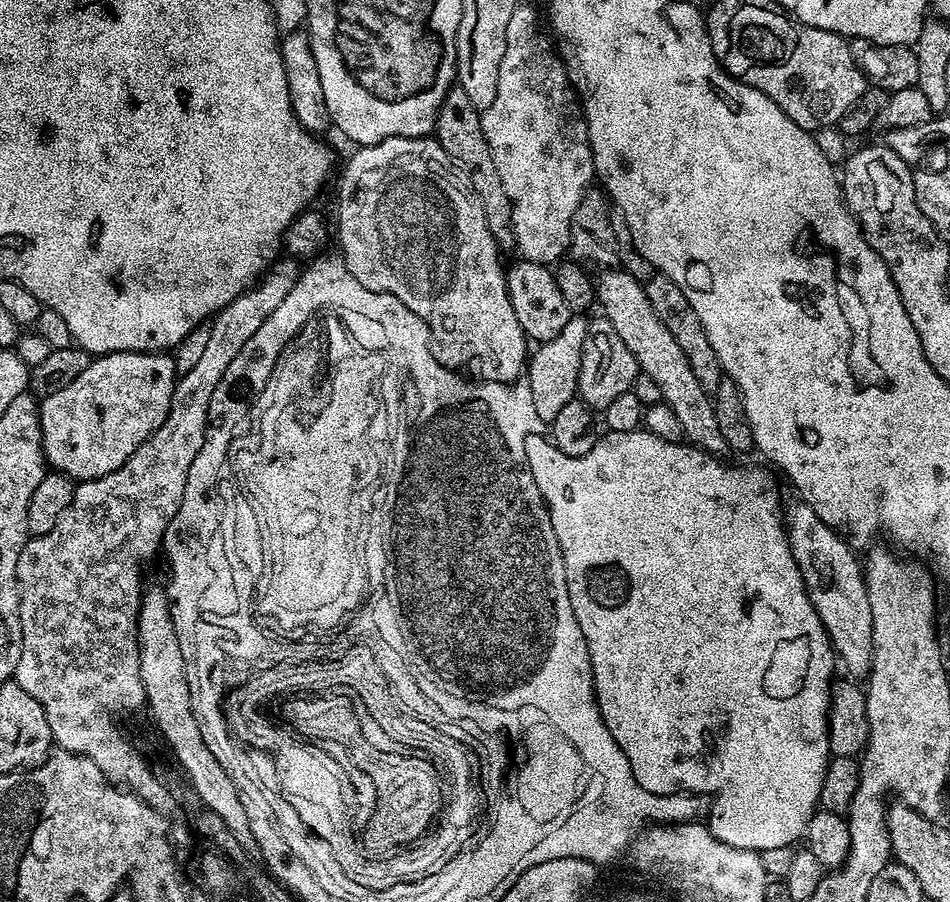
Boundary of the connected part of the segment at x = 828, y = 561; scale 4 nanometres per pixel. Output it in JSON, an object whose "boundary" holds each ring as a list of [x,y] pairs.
{"boundary":[[[793,499],[793,504],[783,509],[784,526],[788,530],[788,545],[794,554],[794,562],[800,567],[808,597],[818,614],[822,626],[832,640],[833,649],[849,677],[864,678],[872,668],[872,643],[874,642],[874,614],[870,614],[870,598],[864,581],[861,557],[856,557],[853,545],[837,529],[831,528],[802,499]]]}

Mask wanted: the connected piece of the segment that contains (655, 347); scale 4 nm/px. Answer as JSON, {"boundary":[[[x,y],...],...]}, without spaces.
{"boundary":[[[604,270],[595,281],[595,299],[599,307],[604,307],[603,319],[614,326],[614,334],[622,338],[626,350],[634,354],[636,367],[643,375],[654,378],[658,382],[658,390],[662,390],[662,401],[674,410],[678,423],[682,425],[684,440],[695,444],[703,452],[724,454],[729,451],[726,438],[722,438],[722,430],[718,430],[718,418],[713,397],[702,390],[702,382],[694,378],[694,370],[690,370],[690,361],[686,354],[674,342],[674,334],[662,326],[662,318],[654,314],[654,306],[650,306],[650,298],[646,298],[644,284],[635,280],[625,270]]]}

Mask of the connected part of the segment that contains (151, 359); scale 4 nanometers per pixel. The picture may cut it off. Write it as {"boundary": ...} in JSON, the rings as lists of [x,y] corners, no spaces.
{"boundary":[[[111,352],[89,359],[86,370],[82,370],[70,386],[62,386],[62,390],[39,401],[42,446],[47,467],[69,476],[73,482],[102,478],[118,470],[126,458],[142,446],[145,438],[154,434],[162,422],[166,422],[177,379],[175,359],[163,352]]]}

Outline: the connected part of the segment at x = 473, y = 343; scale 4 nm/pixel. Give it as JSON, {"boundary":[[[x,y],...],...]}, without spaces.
{"boundary":[[[431,135],[419,136],[418,138],[398,138],[397,136],[391,136],[386,138],[382,142],[377,144],[365,144],[355,149],[356,153],[348,160],[348,165],[344,168],[344,173],[340,176],[340,205],[336,208],[336,228],[334,224],[334,232],[340,235],[340,252],[346,270],[350,270],[350,274],[354,274],[354,278],[358,278],[358,282],[362,282],[362,286],[366,286],[366,290],[374,290],[375,292],[381,292],[382,294],[390,294],[394,298],[398,298],[398,302],[402,302],[402,306],[406,306],[406,310],[414,310],[414,314],[418,314],[418,318],[422,318],[422,322],[426,322],[426,326],[430,330],[432,335],[432,353],[434,358],[438,358],[438,362],[444,368],[450,368],[453,370],[464,370],[464,367],[469,364],[474,371],[477,372],[481,381],[485,380],[497,380],[500,384],[511,384],[521,379],[522,373],[526,368],[526,361],[530,356],[530,341],[527,336],[524,335],[522,326],[518,324],[517,315],[514,314],[514,308],[511,305],[510,294],[507,290],[507,278],[505,265],[500,265],[500,255],[502,255],[501,249],[496,243],[496,239],[490,234],[490,230],[486,226],[486,213],[482,211],[482,202],[478,202],[478,194],[474,194],[474,186],[470,182],[467,171],[463,168],[459,168],[454,161],[446,154],[446,150],[442,150],[442,146]]]}

